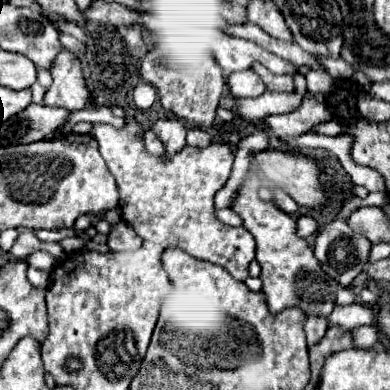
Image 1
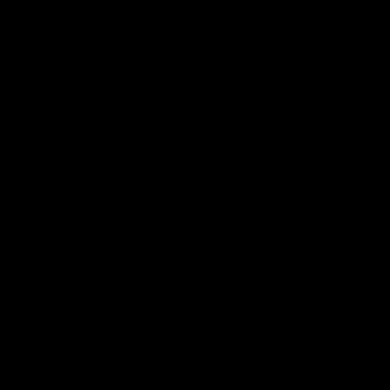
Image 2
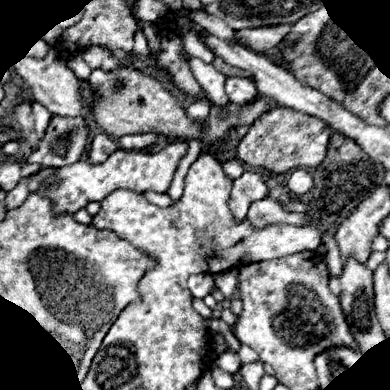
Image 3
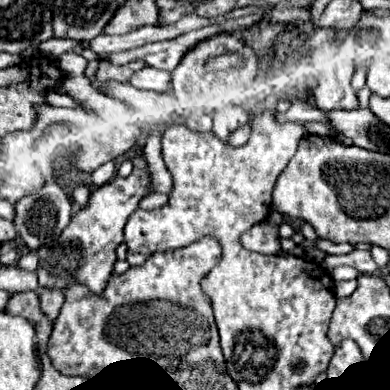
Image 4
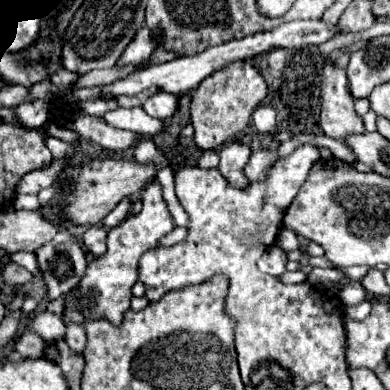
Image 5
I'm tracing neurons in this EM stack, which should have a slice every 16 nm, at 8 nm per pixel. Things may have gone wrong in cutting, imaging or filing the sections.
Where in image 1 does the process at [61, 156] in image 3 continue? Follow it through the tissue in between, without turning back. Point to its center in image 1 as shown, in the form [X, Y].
[343, 253]

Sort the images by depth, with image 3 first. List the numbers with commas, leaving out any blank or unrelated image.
3, 5, 1, 4

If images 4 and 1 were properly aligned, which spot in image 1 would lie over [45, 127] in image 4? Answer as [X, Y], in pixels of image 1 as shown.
[338, 158]

